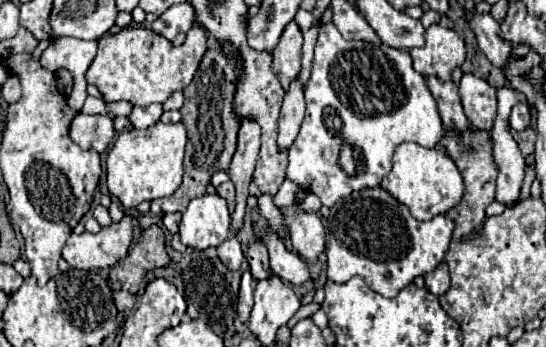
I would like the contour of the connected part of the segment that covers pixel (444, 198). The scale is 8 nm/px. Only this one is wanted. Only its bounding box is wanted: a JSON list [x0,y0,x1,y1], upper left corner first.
[381,143,463,221]

